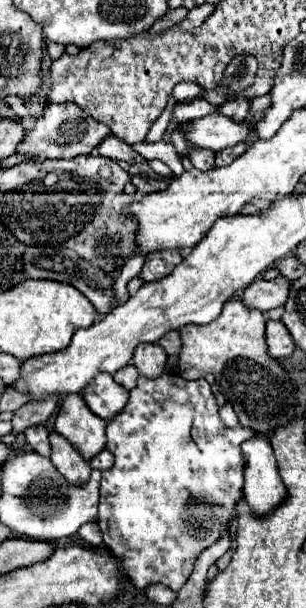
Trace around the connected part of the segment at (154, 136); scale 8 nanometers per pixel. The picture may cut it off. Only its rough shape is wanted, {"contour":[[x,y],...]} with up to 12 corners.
{"contour":[[170,94],[145,141],[157,142],[163,138],[177,101]]}

